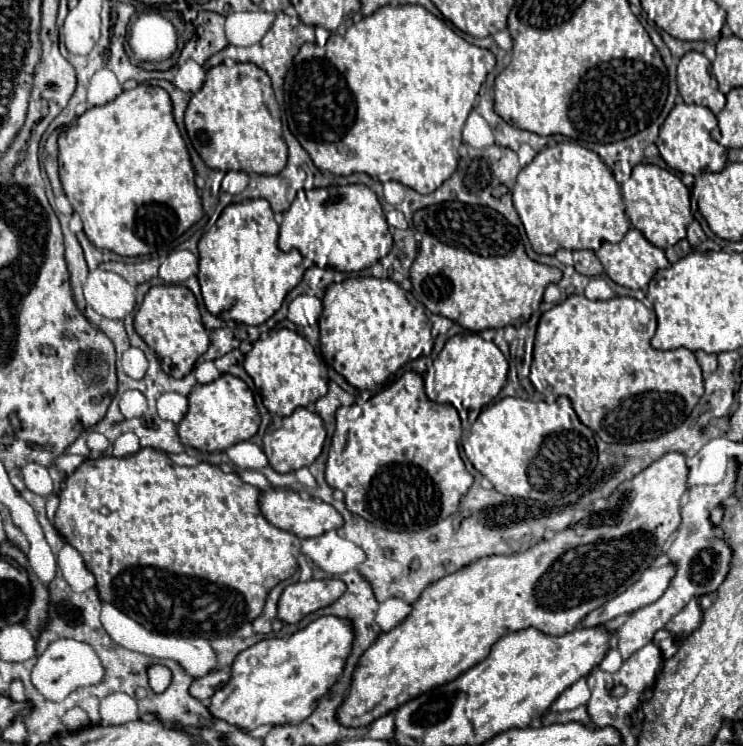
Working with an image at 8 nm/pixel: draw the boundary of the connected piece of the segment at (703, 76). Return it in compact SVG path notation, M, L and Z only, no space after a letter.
M687 52L677 66L677 86L687 104L707 106L713 114L719 114L725 106L725 96L715 86L709 68L711 62L701 52Z

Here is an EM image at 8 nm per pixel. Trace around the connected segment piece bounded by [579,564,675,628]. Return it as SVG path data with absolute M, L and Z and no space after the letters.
M665 564L661 568L647 568L641 574L641 578L633 586L629 586L623 594L615 596L611 602L603 604L601 608L589 612L581 620L579 628L603 626L607 620L613 620L623 614L633 614L639 608L657 602L663 596L663 592L667 590L671 576L675 576L675 568L671 568L671 564Z

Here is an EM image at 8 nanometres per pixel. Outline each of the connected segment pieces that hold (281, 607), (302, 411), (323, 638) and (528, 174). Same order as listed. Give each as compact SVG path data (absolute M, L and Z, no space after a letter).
M335 578L327 580L309 580L289 584L277 604L277 618L285 624L297 624L307 614L321 610L345 592L345 584Z
M297 408L291 416L281 418L279 422L273 422L265 436L263 436L263 452L269 458L269 464L285 474L285 472L295 472L303 466L311 466L317 456L323 450L323 442L325 442L325 426L319 414L309 412L307 408Z
M321 616L289 638L261 640L237 654L231 680L211 696L209 712L241 730L253 730L261 724L299 724L311 716L319 698L343 672L351 644L351 624L337 616Z
M563 142L551 148L545 148L535 156L531 164L527 164L517 175L511 176L509 185L512 201L525 232L529 236L529 242L537 254L555 254L559 248L565 250L597 250L603 242L619 242L625 232L631 228L629 218L625 214L621 188L613 178L613 172L603 164L603 160L573 142Z

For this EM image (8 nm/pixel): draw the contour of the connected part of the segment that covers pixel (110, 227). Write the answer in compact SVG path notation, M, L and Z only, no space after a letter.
M149 84L123 90L113 102L89 108L63 128L59 136L59 176L65 196L83 220L83 232L89 242L119 256L157 254L163 248L171 250L171 244L203 216L195 172L187 146L173 120L169 94Z

